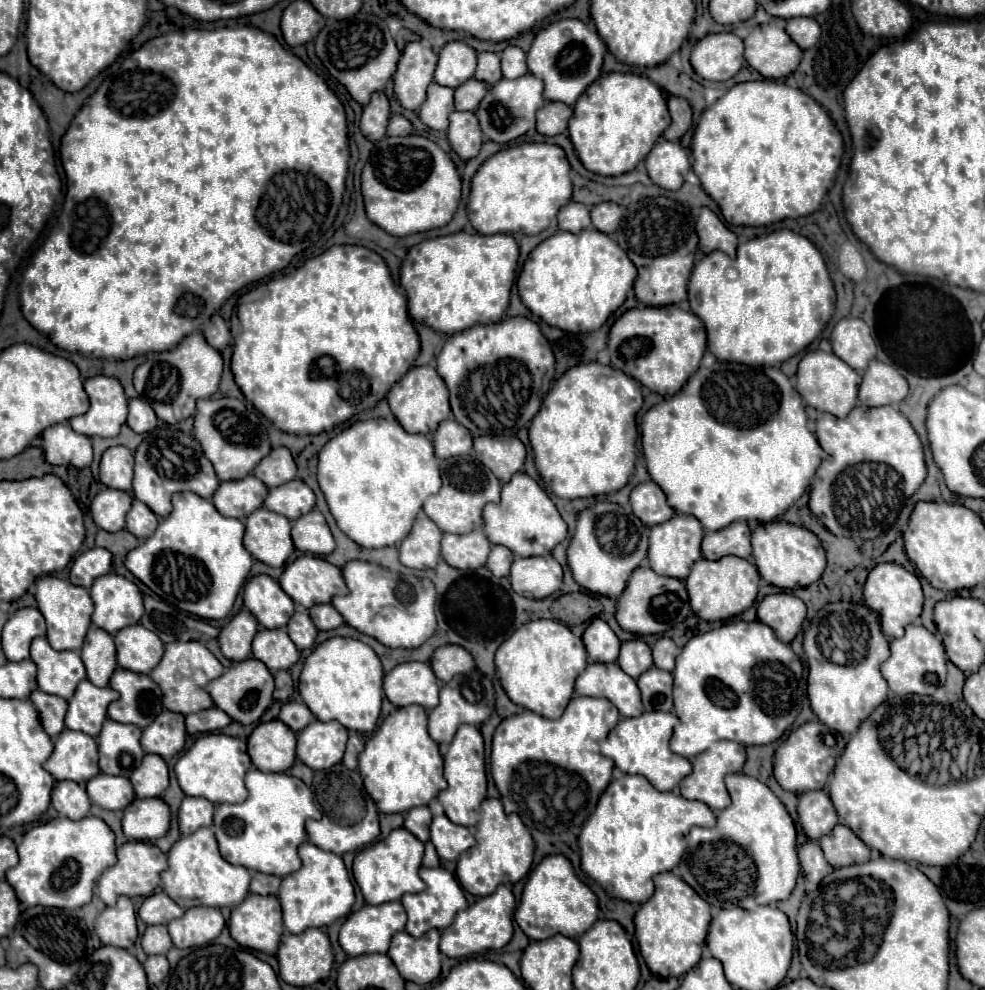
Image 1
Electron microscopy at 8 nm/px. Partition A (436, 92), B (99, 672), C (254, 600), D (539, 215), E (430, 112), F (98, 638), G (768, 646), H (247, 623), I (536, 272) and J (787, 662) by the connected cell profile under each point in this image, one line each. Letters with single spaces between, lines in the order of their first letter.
A E
B F
C
D
G J
H
I

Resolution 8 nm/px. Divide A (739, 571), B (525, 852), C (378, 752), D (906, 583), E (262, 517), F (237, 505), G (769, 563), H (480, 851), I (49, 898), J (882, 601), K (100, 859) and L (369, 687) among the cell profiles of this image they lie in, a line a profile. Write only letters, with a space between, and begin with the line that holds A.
A
B H
C
D J
E
F
G
I K
L

